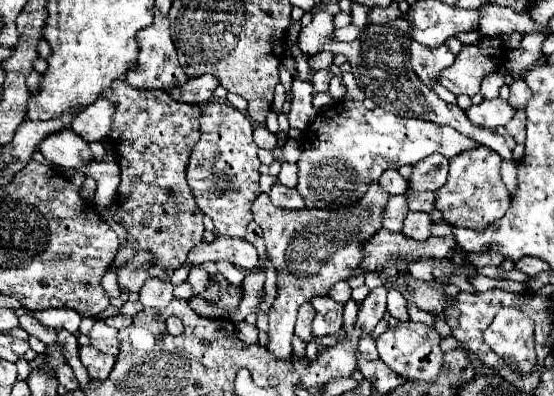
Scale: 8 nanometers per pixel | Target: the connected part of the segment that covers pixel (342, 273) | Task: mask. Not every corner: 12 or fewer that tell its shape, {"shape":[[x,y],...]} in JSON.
{"shape":[[388,193],[350,207],[252,203],[278,273],[266,351],[292,353],[298,305],[358,273]]}

